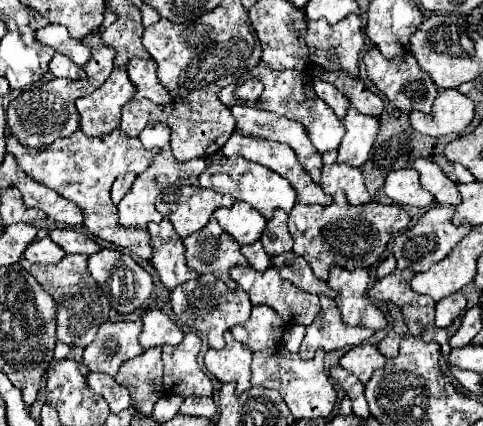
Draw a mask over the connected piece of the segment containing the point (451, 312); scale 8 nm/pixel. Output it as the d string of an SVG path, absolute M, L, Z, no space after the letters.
M453 292L453 296L445 296L437 302L437 312L435 312L435 326L447 328L451 322L465 312L467 298L463 292Z

